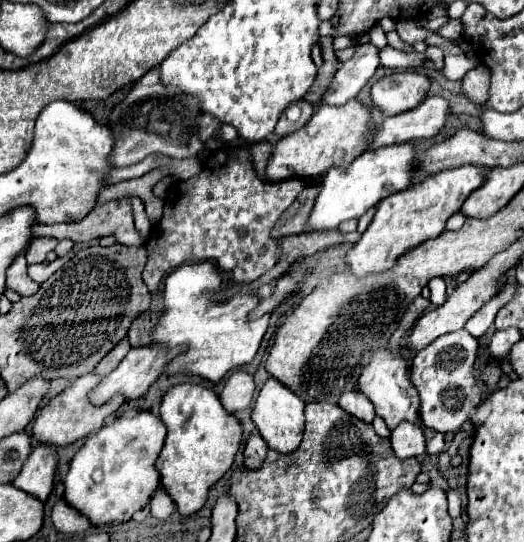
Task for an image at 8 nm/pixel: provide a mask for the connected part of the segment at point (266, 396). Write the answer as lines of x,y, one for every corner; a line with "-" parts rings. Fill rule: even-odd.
269,377
267,383
259,391
259,397
255,401
251,417
253,417
253,423
257,425
261,437
267,441
269,447
273,447
281,453
291,453
299,447
301,437
303,437
303,425
305,425
303,409
305,409
305,403
291,389
287,389
277,379

